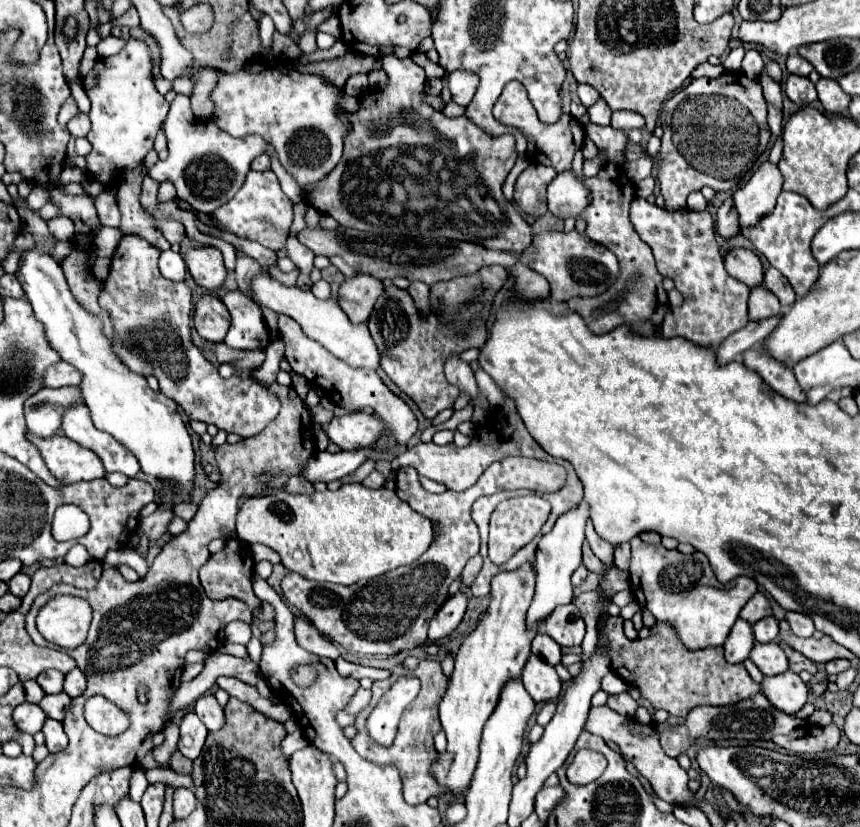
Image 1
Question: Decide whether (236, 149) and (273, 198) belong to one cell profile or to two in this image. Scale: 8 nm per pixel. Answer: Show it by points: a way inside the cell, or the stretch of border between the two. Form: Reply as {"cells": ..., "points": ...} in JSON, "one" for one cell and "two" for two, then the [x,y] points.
{"cells":"two","points":[[212,216],[212,213],[219,206],[226,204],[229,200],[233,199],[233,196],[237,195],[237,192],[243,187],[250,170]]}

